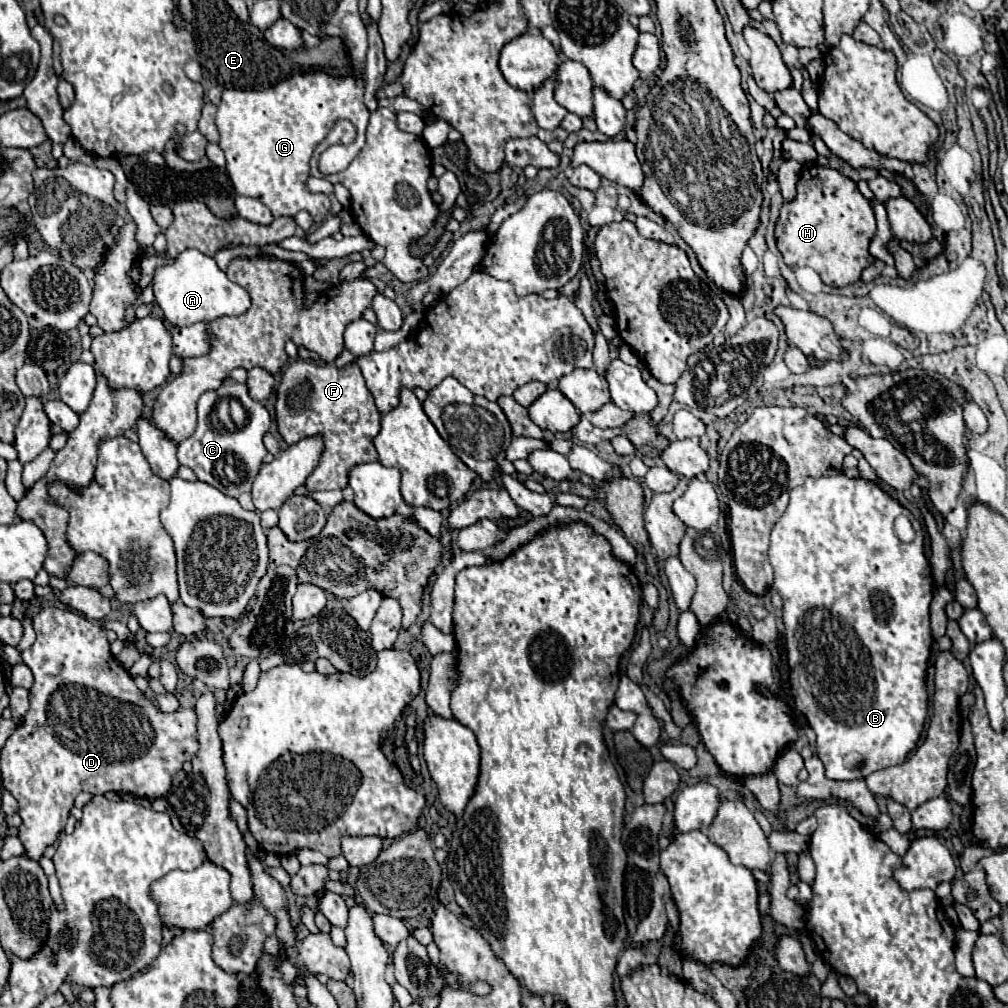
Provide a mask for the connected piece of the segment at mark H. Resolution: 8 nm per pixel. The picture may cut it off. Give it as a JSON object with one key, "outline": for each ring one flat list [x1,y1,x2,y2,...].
{"outline":[[820,164,806,166,798,180,798,194,794,200,782,204,774,230,778,250,792,270,810,266,820,274,824,284,834,288,858,282,862,270,874,262,868,252,874,234,876,220,872,204,858,192,856,182]]}

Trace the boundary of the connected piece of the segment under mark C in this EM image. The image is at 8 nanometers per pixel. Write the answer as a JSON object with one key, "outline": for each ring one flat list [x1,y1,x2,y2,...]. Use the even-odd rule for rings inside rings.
{"outline":[[226,378,224,384,218,390,204,392,200,396,196,432,190,438,186,438,178,444,178,460,180,460,182,466,192,468,196,472,198,480,218,488,226,496,238,498,242,492,250,492,252,480,258,474,258,470,262,466,262,460,268,452,262,444,262,436,268,432,268,426,270,426,268,410,260,402,250,400,246,384,236,384,230,378],[224,398,236,398,246,408,246,422,244,422,242,428,238,428,234,432,228,432,220,424,218,414,216,414,216,404]]}

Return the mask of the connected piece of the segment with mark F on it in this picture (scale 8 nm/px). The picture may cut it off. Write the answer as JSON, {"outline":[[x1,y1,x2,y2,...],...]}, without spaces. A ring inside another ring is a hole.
{"outline":[[292,360,282,374,280,388,286,394,286,392,290,392,298,386,308,388,312,392,310,402,300,412,292,412,286,406,286,402,284,402,284,406,276,404,278,432,280,432,280,436,284,438,286,444,296,444,296,442,300,442,302,438,308,438,308,436,320,436,322,438,324,450,322,450,320,462,304,484,310,492,344,488,346,482,348,482,348,470,354,464,374,462,378,458,378,454,372,446,372,438,380,430,380,412,374,406,374,396,366,388,364,378,362,378,356,362,352,362,344,368,336,368,334,364,330,364,330,366,320,364,318,366,318,364,312,364,312,362,306,362,306,360],[350,408,358,412,356,422,346,422,344,420,344,412,350,410]]}

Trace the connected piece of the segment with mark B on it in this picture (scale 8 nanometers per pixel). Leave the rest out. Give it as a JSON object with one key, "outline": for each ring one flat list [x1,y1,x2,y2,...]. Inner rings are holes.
{"outline":[[844,474,836,476,820,476,820,478,806,478,806,482,790,492,790,504,786,512,780,516,776,526,770,534,770,564,774,568,774,588,780,592,784,600,784,624,786,624,786,652,788,652,788,666,790,666,790,686,792,698,796,702,798,712,802,712,816,732,816,756,822,760,826,768,826,776,830,780,858,780,868,778,872,772,898,766,906,760,906,756,916,748,920,732,924,728,924,720,928,714,928,692,926,692,926,666,932,648,932,634,930,634,930,614,928,606,932,600,934,580,930,562,924,556,924,532,920,522,902,508,896,500,892,500,886,492,882,492,876,484,866,482,862,478,846,478],[896,516,908,516,914,530,916,540,906,544,894,532]]}

